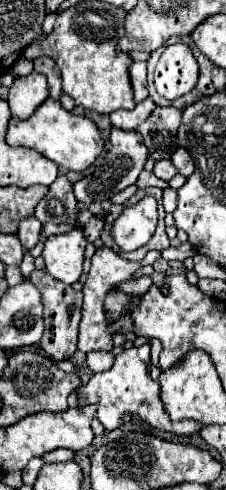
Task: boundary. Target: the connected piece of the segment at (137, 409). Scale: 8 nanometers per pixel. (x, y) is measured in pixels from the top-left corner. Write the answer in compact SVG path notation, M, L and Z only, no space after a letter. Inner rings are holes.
M141 345L141 347L131 347L131 349L123 349L117 357L111 369L103 371L103 373L93 373L91 379L87 381L87 385L77 389L77 395L85 401L85 403L93 403L97 405L97 419L103 423L103 427L107 431L113 431L117 427L123 425L123 415L125 413L133 413L139 415L145 423L149 423L153 429L157 431L165 431L173 435L191 435L197 433L203 425L199 423L173 423L167 419L165 411L163 411L163 403L159 399L159 383L151 379L149 375L149 345Z

